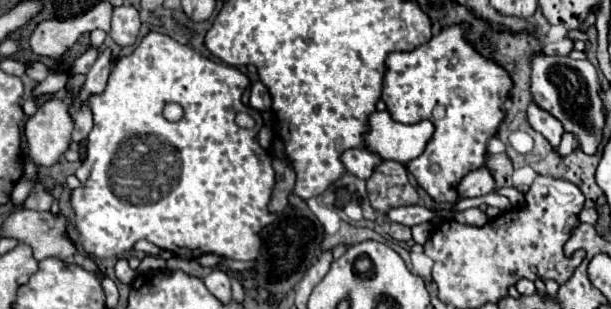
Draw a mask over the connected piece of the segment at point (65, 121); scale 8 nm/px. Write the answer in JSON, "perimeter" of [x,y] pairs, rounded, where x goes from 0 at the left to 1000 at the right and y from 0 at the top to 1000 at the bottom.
{"perimeter":[[[93,311],[74,317],[61,362],[41,395],[41,447],[47,466],[47,505],[64,537],[90,531],[116,460],[119,427],[116,356],[106,324]]]}

